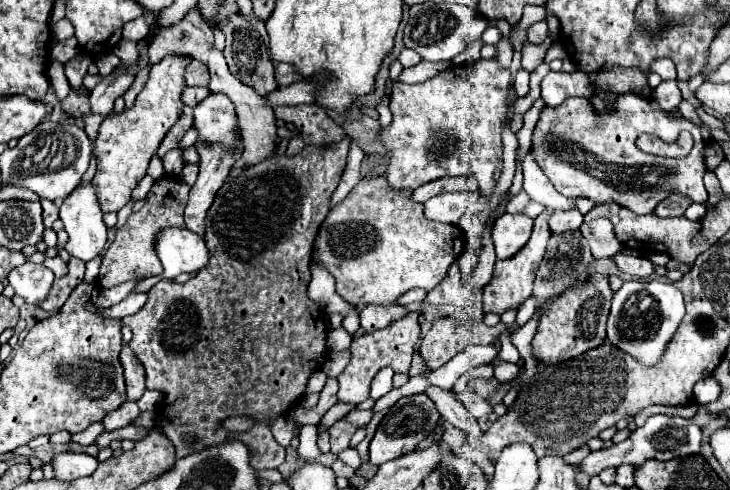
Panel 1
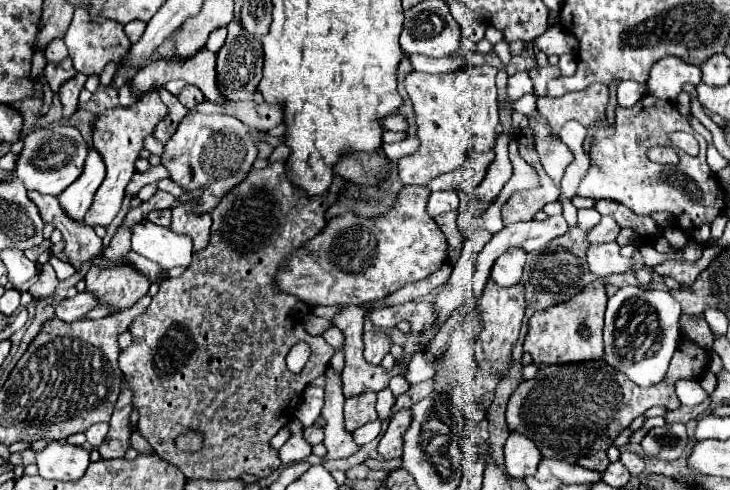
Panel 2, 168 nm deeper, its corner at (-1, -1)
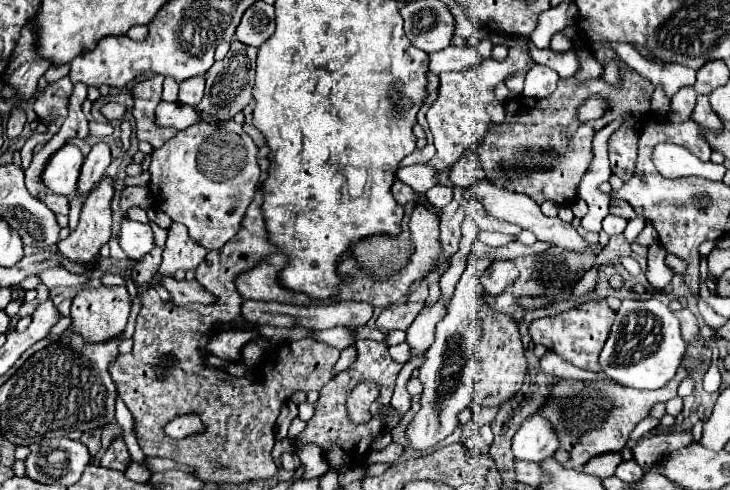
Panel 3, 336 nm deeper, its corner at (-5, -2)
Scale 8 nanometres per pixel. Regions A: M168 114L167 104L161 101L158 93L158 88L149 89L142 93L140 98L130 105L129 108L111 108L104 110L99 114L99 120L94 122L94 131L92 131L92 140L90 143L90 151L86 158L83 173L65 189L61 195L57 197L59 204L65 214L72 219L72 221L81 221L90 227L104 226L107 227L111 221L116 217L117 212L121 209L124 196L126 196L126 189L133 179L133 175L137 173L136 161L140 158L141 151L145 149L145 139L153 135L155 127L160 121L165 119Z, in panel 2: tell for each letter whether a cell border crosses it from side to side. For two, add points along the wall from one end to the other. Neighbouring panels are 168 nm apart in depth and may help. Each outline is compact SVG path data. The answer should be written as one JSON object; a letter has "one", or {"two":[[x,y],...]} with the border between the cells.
{"A":{"two":[[90,147],[102,160],[105,175],[84,214],[84,221]]}}

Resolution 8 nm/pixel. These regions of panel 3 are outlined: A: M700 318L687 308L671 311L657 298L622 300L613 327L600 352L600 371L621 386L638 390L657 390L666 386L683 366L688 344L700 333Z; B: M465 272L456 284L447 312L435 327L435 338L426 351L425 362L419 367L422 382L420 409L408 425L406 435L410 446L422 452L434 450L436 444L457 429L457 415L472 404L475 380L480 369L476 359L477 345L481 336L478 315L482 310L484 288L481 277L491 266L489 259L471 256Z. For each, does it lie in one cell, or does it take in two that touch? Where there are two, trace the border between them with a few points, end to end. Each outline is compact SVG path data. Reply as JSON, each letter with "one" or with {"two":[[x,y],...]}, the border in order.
{"A":{"two":[[674,311],[673,313],[677,318],[681,336],[688,343]]},"B":"one"}

